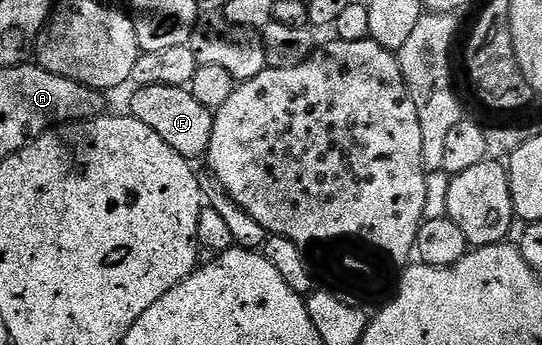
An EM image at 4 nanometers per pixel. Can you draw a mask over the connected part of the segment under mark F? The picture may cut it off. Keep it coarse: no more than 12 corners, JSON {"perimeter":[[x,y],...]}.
{"perimeter":[[138,87],[127,108],[188,162],[206,156],[214,112],[187,87]]}

